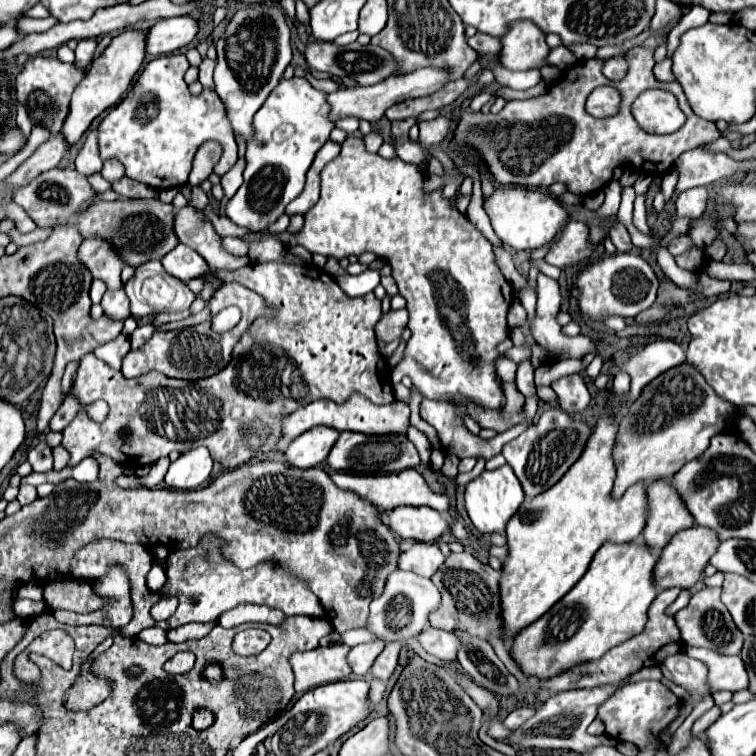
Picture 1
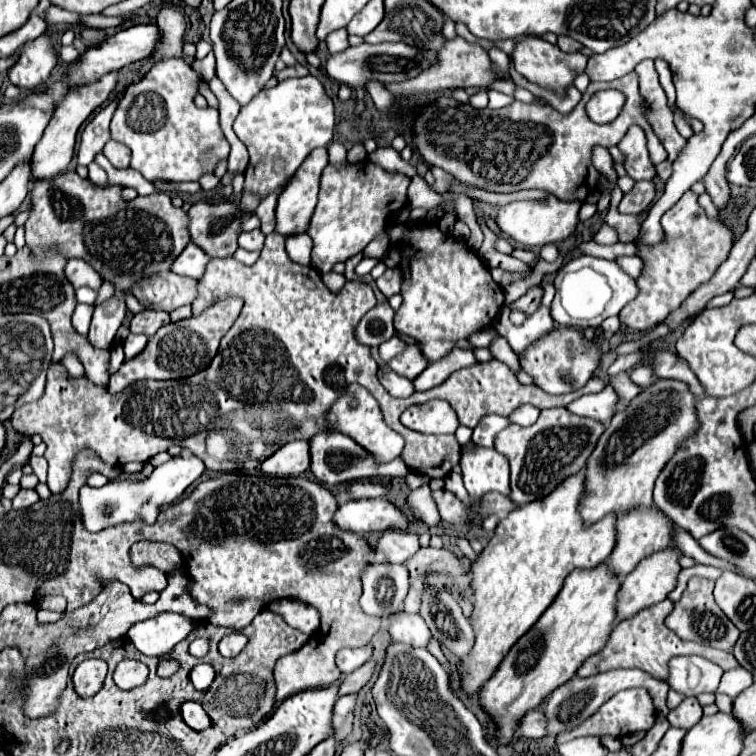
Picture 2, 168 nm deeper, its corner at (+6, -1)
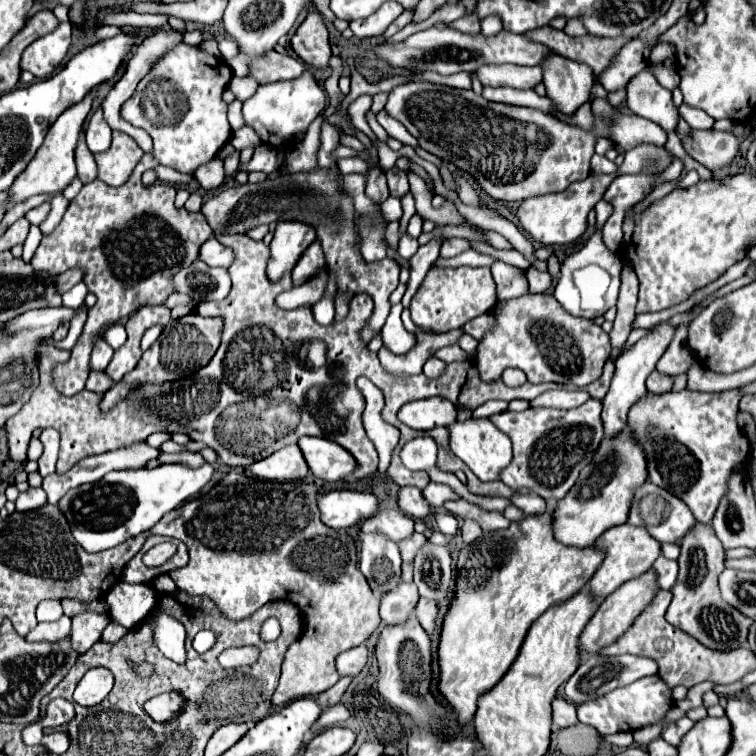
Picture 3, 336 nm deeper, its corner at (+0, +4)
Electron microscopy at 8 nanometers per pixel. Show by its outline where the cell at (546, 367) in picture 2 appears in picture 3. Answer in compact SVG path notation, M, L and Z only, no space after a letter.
M524 294L510 300L500 300L490 314L496 322L480 340L475 358L480 380L484 382L500 378L502 370L492 370L492 366L512 366L520 368L532 384L558 382L582 388L600 378L602 366L610 358L608 334L596 326L594 320L564 312L552 294Z

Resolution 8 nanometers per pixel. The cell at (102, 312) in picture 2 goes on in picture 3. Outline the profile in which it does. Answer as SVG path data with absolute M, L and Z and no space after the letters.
M102 338L96 340L94 350L92 350L92 356L90 356L90 370L94 370L94 372L106 370L108 362L112 360L112 354L114 354L114 350Z

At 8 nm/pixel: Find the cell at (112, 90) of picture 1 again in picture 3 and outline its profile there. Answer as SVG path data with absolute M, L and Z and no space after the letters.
M90 92L80 104L74 104L68 108L68 112L64 112L64 116L60 116L52 128L48 130L44 144L38 148L36 156L32 158L32 164L28 164L28 168L14 180L14 184L8 190L8 208L24 202L36 194L58 194L64 192L76 178L76 166L74 166L74 148L78 142L78 134L80 134L80 126L84 122L84 118L90 112L90 104L94 100L94 92Z

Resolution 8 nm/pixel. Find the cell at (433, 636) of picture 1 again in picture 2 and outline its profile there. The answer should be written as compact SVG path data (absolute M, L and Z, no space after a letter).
M404 611L390 617L390 635L396 643L406 643L410 647L428 647L432 637L420 615L408 615Z

